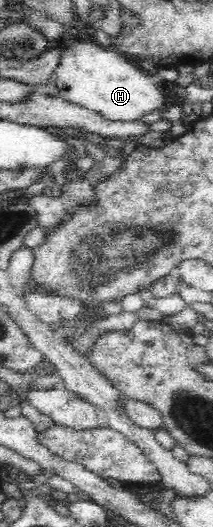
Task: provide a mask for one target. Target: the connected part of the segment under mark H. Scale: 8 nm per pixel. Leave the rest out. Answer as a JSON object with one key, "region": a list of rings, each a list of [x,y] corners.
{"region":[[[75,33],[75,40],[64,46],[60,66],[54,71],[54,84],[62,99],[114,121],[136,121],[164,107],[164,93],[158,89],[158,82],[133,59],[88,41],[83,34]]]}

